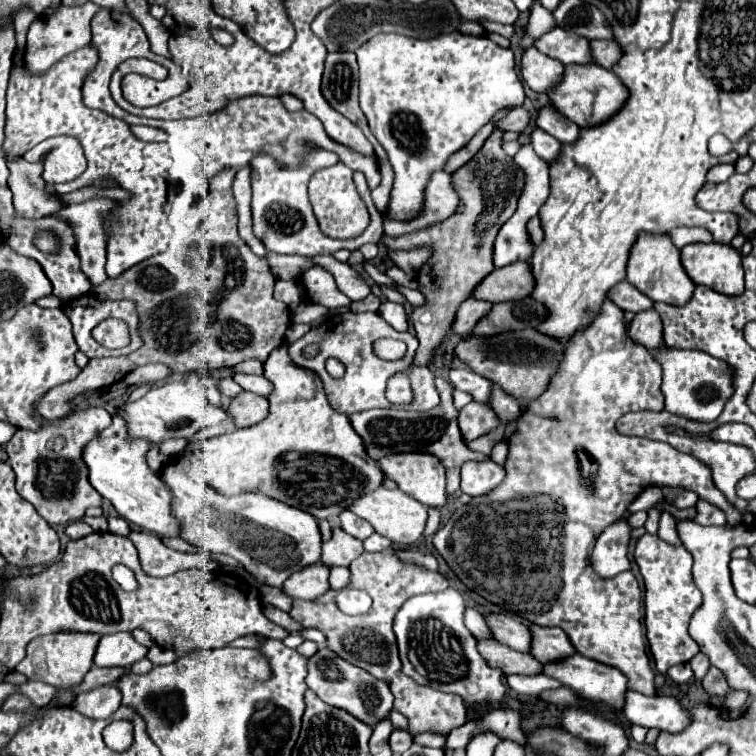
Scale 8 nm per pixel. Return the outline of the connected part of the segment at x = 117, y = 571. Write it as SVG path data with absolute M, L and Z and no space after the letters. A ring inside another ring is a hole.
M118 564L112 569L113 579L123 588L125 591L135 590L138 587L137 580L134 573L127 567Z

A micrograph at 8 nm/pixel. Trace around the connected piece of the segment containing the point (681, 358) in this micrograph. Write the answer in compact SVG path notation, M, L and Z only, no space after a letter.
M661 348L655 352L663 368L663 394L665 410L695 422L713 422L723 412L723 406L733 394L733 370L727 362L709 356L699 350L669 350Z

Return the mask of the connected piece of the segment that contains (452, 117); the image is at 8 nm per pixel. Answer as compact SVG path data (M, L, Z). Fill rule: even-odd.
M461 32L437 36L431 40L413 40L401 34L379 34L367 40L357 52L359 62L359 102L369 120L369 128L385 148L395 172L391 200L385 216L391 220L413 220L423 212L425 188L431 174L443 170L447 160L469 144L469 140L505 106L521 106L525 100L523 84L515 72L515 56L487 36L469 36Z

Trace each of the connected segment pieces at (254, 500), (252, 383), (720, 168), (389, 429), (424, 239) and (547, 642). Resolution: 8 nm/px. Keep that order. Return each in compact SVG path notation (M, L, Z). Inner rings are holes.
M165 464L157 476L173 494L173 516L181 526L179 536L211 554L227 554L247 568L265 586L283 586L297 570L319 562L321 532L317 520L293 506L275 502L267 494L247 492L237 496L219 494L203 480L193 480L185 470Z
M237 374L233 376L233 380L243 388L243 390L249 390L249 392L255 392L259 396L269 396L273 386L271 382L265 378L265 376L247 376L247 374Z
M715 164L707 172L707 182L725 182L731 174L735 174L735 164Z
M437 378L435 386L439 390L441 404L429 412L407 412L407 410L377 408L351 414L349 420L355 428L355 432L363 438L369 456L375 460L379 460L381 456L385 456L389 452L405 452L405 450L435 454L443 462L443 466L447 468L447 492L453 494L459 490L461 462L485 460L487 456L481 452L469 450L467 442L459 434L461 432L457 426L459 410L453 406L453 386L449 382L445 382L443 378ZM461 456L463 456L463 460L461 460Z
M495 128L495 132L487 138L487 142L483 144L483 148L463 166L459 168L455 174L453 174L453 186L455 190L459 192L461 196L461 206L459 206L459 212L455 212L451 218L447 218L445 222L439 222L439 224L433 224L431 228L425 228L425 230L419 230L415 234L407 234L403 238L387 238L383 236L383 242L389 250L411 250L411 248L417 248L417 246L433 246L433 256L427 264L427 268L421 270L419 274L419 284L421 284L421 292L425 294L427 298L427 304L425 306L419 306L415 308L413 312L413 328L415 328L415 336L419 338L419 348L415 352L415 358L413 358L413 366L429 366L433 362L433 354L435 350L443 344L445 336L451 332L451 326L455 322L455 312L457 308L471 296L471 292L475 290L475 286L487 276L493 272L493 242L495 242L495 236L499 232L499 228L511 218L511 214L515 212L517 208L517 200L519 200L519 194L521 194L521 188L523 188L523 174L521 174L521 168L515 166L515 160L511 156L507 156L503 152L503 134L505 130L501 128Z
M531 626L533 634L533 644L531 644L531 654L543 662L559 662L571 654L575 654L575 646L571 646L567 634L561 628L543 628L543 626Z

